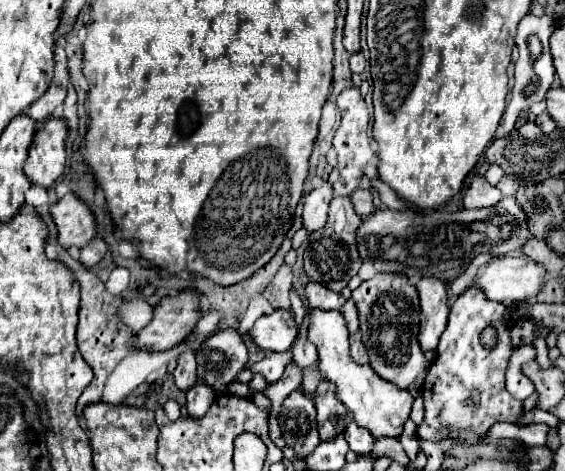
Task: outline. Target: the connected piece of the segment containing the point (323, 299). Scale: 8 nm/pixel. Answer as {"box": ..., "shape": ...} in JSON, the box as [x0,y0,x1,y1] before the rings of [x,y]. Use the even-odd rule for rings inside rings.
{"box":[305,280,345,310],"shape":[[[309,280],[305,286],[307,296],[307,308],[309,310],[339,310],[345,304],[345,298],[337,292],[331,292],[329,288]]]}

